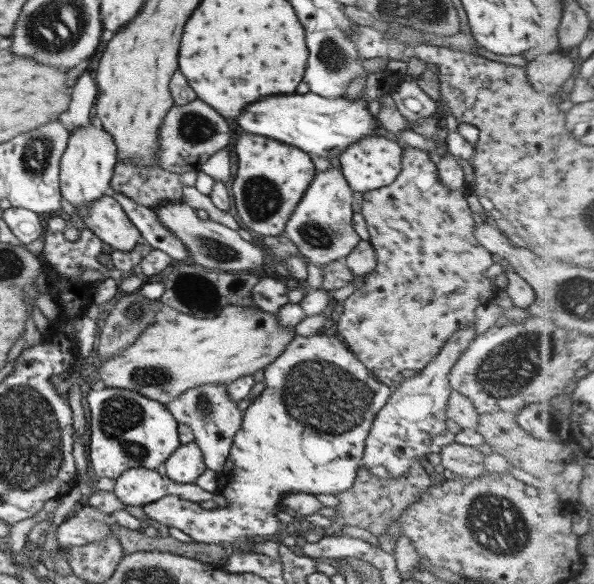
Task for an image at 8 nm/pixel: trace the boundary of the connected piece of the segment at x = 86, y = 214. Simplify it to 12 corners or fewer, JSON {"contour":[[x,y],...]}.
{"contour":[[108,193],[77,215],[99,241],[128,252],[142,235]]}

